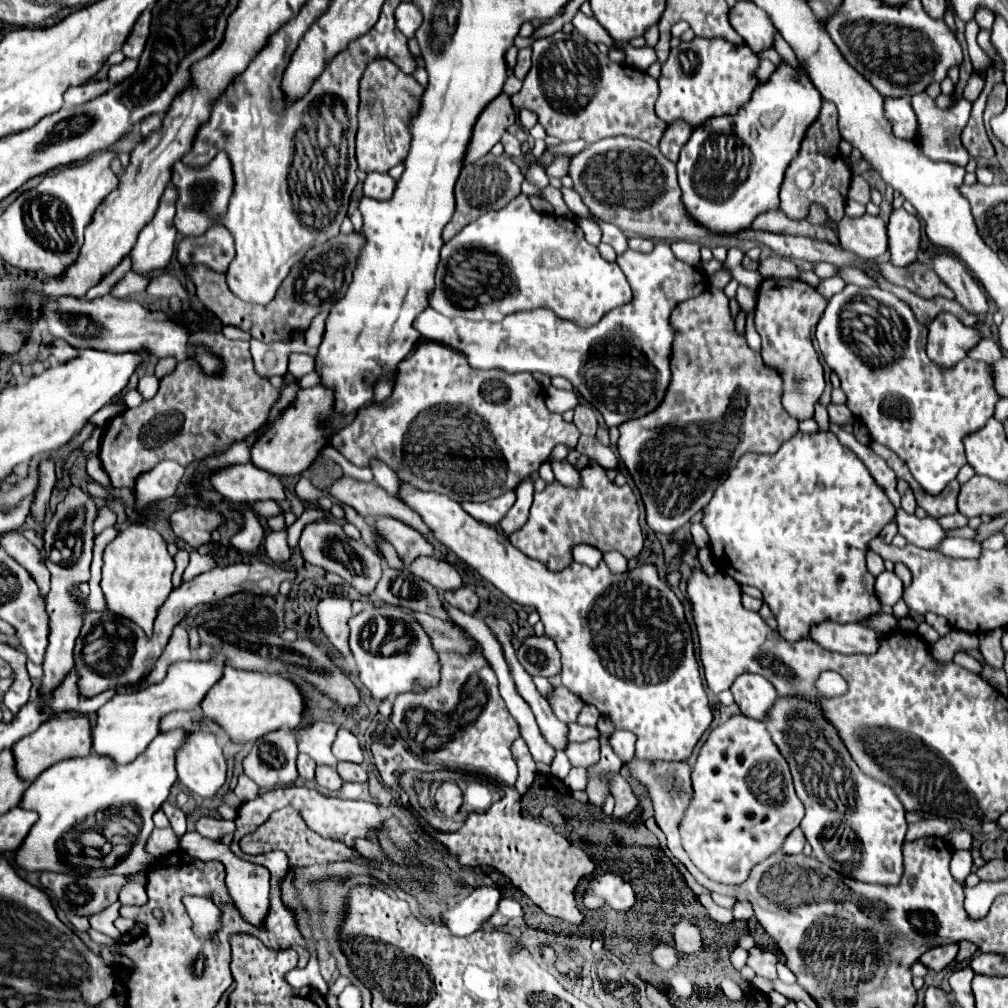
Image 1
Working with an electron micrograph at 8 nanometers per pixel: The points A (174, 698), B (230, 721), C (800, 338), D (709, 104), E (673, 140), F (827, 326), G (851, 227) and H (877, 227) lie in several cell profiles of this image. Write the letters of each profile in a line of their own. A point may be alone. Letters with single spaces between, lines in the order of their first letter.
A
B
C
D
E
F
G H

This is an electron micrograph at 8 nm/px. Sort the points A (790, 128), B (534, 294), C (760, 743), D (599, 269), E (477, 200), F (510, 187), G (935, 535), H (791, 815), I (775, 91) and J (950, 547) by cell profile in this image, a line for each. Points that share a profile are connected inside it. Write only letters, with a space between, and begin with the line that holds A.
A I
B D
C H
E F
G
J

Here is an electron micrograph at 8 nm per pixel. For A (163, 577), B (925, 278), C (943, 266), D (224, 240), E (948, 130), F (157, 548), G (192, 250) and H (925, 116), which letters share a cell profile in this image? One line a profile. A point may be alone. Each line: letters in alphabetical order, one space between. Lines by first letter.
A F
B
C
D G
E H

